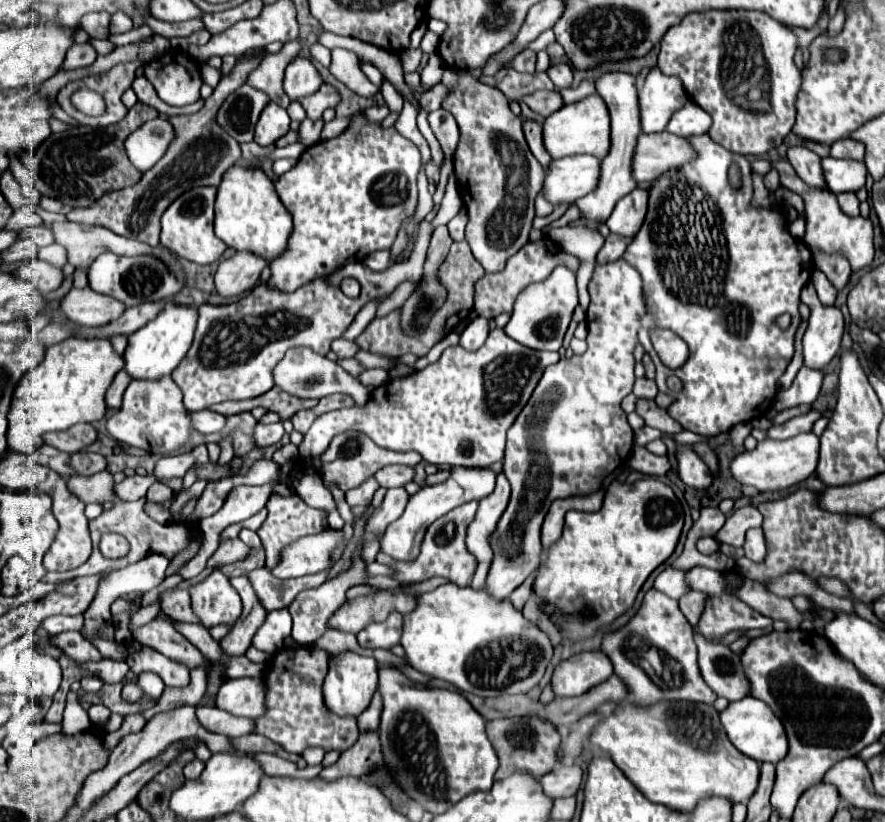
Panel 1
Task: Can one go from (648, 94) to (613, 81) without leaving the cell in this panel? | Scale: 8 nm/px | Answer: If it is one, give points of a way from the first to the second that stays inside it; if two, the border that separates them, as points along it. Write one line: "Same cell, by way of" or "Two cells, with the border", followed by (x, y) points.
Two cells, with the border (639, 84), (638, 97), (642, 133)

